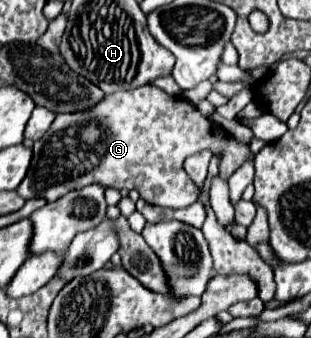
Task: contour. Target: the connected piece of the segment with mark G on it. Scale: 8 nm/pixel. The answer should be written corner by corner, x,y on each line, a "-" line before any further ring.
156,86
114,92
90,112
56,114
48,134
34,142
30,170
16,192
24,200
42,196
54,202
68,192
100,184
118,190
136,188
154,206
184,208
198,200
198,188
182,170
182,162
202,150
224,152
220,174
226,178
252,158
248,146
238,144
234,136
214,126
182,96
170,96

